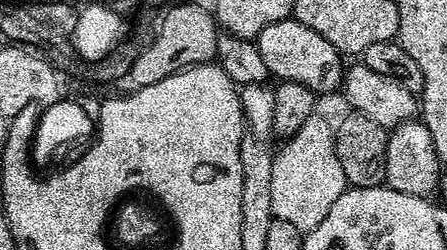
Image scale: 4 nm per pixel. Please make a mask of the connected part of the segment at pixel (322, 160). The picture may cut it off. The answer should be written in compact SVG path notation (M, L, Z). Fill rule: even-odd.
M312 114L293 136L285 141L282 149L274 153L272 166L272 210L275 220L292 222L304 234L312 231L332 210L332 202L340 198L348 185L340 158L336 158L334 149L334 130L331 121L319 114Z

